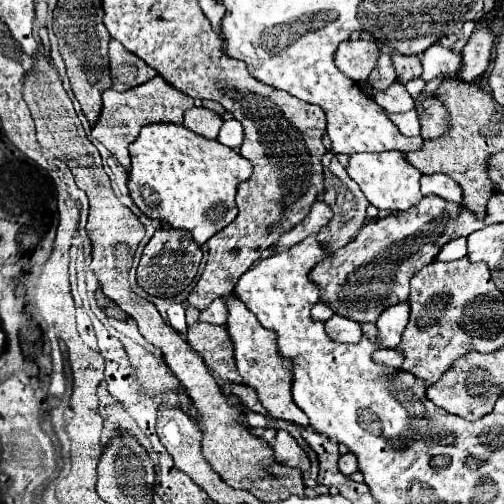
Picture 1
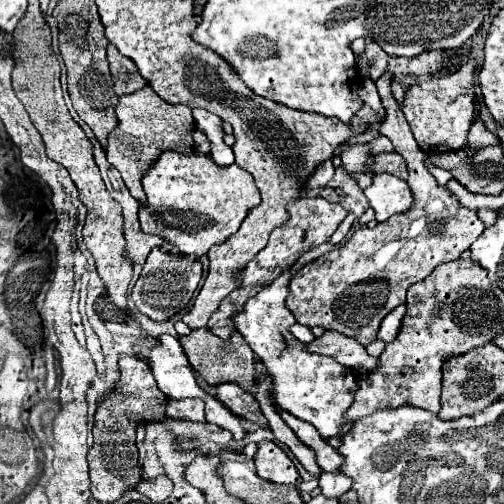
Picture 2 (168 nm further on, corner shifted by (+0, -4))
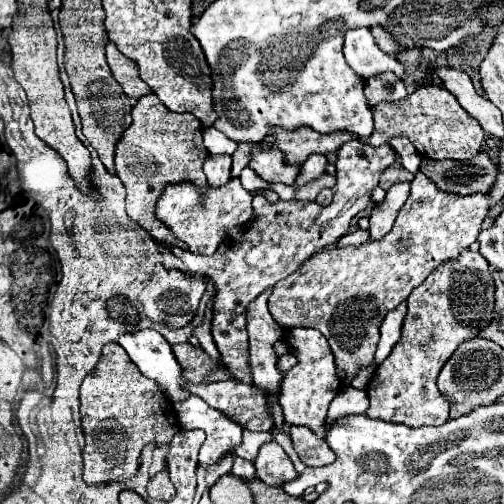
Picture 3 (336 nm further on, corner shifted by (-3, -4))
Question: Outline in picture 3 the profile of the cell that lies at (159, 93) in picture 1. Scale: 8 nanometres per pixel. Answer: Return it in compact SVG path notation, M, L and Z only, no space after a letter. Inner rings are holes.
M154 94L138 100L132 108L132 126L124 132L116 146L116 174L126 186L126 212L136 220L156 242L168 248L188 250L184 244L176 242L170 228L166 228L154 214L156 200L168 184L194 182L198 190L204 192L206 176L202 164L208 158L208 150L202 144L202 124L192 114L174 114Z

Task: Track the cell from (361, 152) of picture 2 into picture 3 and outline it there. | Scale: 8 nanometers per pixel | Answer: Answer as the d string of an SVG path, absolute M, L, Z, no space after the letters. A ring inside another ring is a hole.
M350 140L342 144L336 160L336 186L334 198L330 206L318 206L316 202L268 202L262 194L254 196L252 210L254 218L244 226L240 240L224 240L220 248L212 256L194 256L190 252L182 252L174 248L172 254L184 262L184 268L190 274L208 276L216 286L214 296L214 318L212 318L212 336L218 346L222 364L228 372L240 380L250 380L250 364L248 364L248 334L246 334L246 306L268 286L274 286L278 280L296 272L306 258L314 252L336 244L350 226L350 220L362 212L370 198L372 190L378 186L380 174L394 164L396 152L390 144L382 144L378 148Z

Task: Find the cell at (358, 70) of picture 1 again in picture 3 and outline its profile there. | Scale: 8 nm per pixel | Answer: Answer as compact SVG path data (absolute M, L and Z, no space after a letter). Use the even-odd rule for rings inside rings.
M374 26L374 28L372 28L372 34L374 34L374 40L376 40L378 48L384 50L386 54L394 54L394 52L400 50L400 44L398 44L398 42L392 38L392 34L386 32L382 26Z

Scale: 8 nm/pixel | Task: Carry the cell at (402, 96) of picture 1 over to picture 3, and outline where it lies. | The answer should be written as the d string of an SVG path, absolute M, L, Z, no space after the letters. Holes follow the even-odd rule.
M382 72L378 76L372 76L364 84L364 96L368 100L368 106L374 108L380 102L396 102L408 96L404 82L394 72Z

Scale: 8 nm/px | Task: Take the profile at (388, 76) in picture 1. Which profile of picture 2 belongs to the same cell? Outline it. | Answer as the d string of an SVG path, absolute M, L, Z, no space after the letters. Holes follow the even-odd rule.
M385 72L375 84L387 110L379 132L387 136L395 152L399 152L407 166L407 184L413 192L413 206L405 214L395 214L375 228L359 228L339 248L319 256L305 264L289 282L287 306L295 314L299 324L323 326L325 330L337 330L345 336L359 340L363 346L371 344L377 336L381 320L399 304L405 304L405 292L409 284L427 278L435 266L457 260L485 230L475 210L459 204L459 200L439 186L435 178L423 166L423 152L419 150L409 124L391 94L393 74Z

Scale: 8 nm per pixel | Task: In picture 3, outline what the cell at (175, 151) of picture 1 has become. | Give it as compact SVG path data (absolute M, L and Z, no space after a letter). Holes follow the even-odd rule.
M238 178L228 180L220 188L206 188L206 194L198 194L194 184L172 184L164 190L156 204L156 216L172 230L172 234L188 244L192 254L212 256L220 242L228 238L226 230L252 220L252 194L242 188ZM204 202L204 206L200 206Z

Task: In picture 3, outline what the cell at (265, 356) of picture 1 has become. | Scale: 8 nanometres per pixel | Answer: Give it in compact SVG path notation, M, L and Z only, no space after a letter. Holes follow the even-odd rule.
M290 426L290 438L296 454L306 466L328 466L336 460L336 454L330 450L330 446L310 428Z

